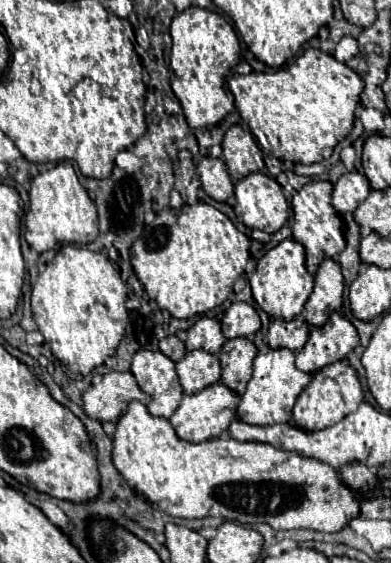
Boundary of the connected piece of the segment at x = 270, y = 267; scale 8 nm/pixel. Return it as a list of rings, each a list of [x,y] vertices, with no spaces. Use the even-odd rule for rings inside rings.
[[[285,239],[271,251],[267,251],[257,265],[257,271],[249,279],[253,297],[259,303],[263,311],[267,311],[271,317],[281,319],[293,319],[303,313],[305,301],[309,299],[313,291],[313,277],[307,273],[305,265],[305,247],[297,239]]]

